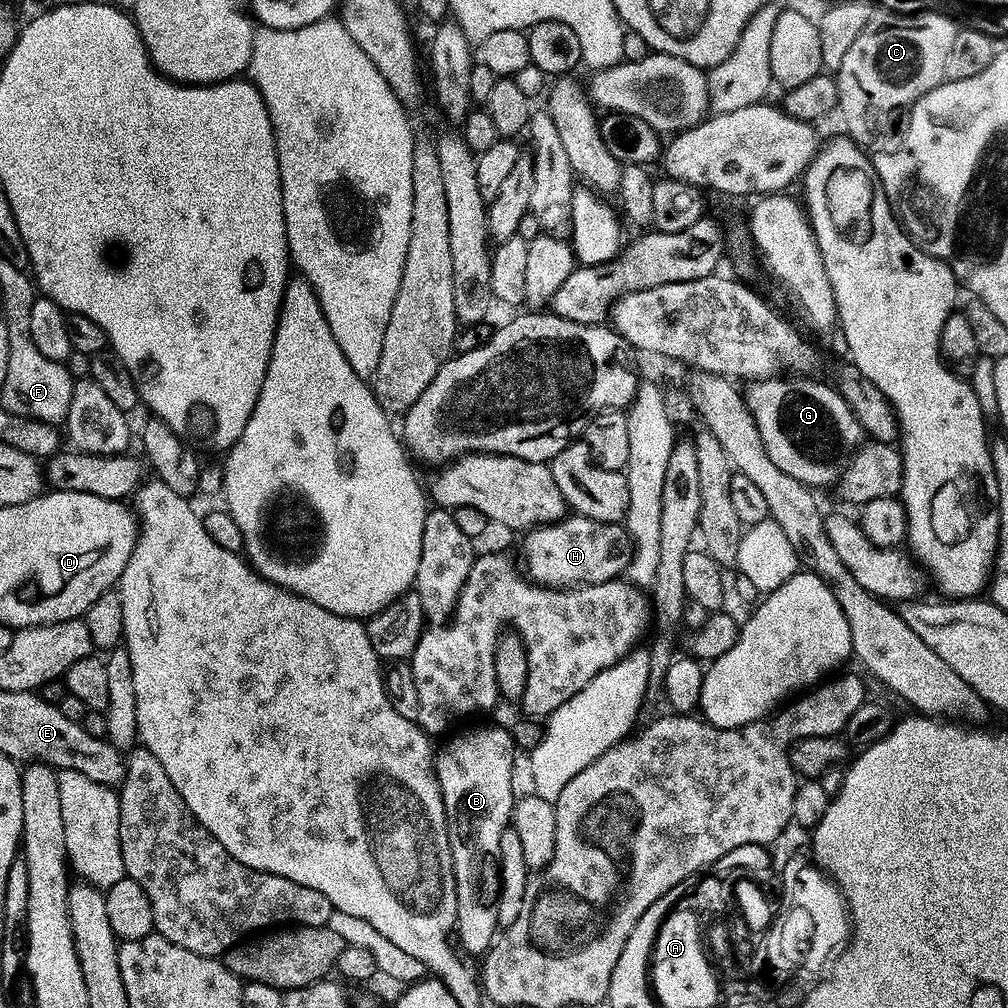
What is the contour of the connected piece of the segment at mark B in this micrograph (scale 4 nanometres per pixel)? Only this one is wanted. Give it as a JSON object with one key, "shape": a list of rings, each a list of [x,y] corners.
{"shape":[[[478,728],[454,737],[440,752],[435,755],[434,767],[440,792],[443,794],[444,813],[448,819],[448,841],[454,866],[454,882],[458,898],[455,935],[466,947],[477,944],[481,950],[487,949],[497,939],[498,901],[500,894],[499,847],[504,831],[510,828],[512,808],[515,796],[510,784],[513,756],[516,753],[514,740],[504,728]]]}

